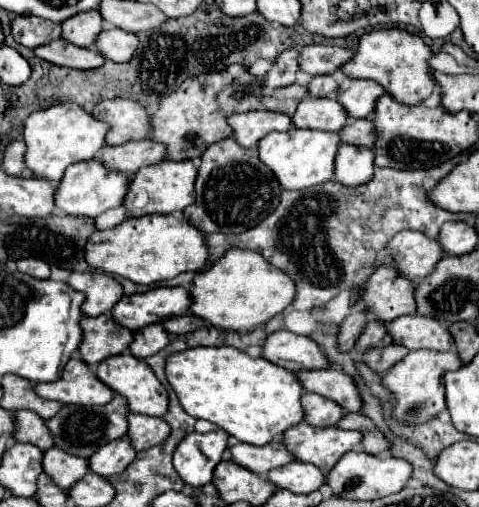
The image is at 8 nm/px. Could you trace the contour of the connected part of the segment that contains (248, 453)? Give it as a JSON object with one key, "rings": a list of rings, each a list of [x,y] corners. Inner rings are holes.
{"rings":[[[273,441],[261,447],[249,445],[249,443],[235,443],[227,447],[231,453],[231,461],[253,471],[261,479],[267,477],[267,473],[275,467],[283,467],[289,461],[293,461],[291,453],[283,447],[281,441]]]}

